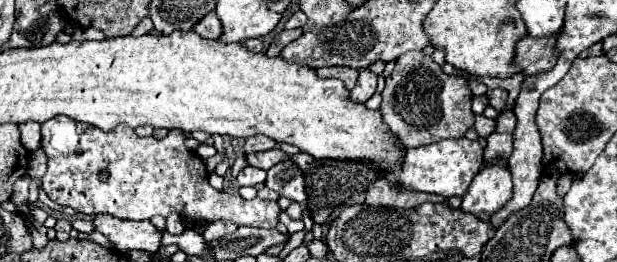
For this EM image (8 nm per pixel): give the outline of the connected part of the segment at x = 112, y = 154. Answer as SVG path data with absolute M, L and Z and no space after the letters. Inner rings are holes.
M51 118L41 126L41 148L47 154L49 166L47 174L43 176L43 190L47 196L61 204L69 206L81 214L109 214L115 218L125 218L125 220L149 220L157 214L169 216L171 212L179 212L185 220L189 218L191 222L199 220L231 220L239 226L259 226L259 228L275 228L279 224L279 214L281 208L277 202L271 200L245 200L239 194L229 194L229 192L217 192L209 184L209 174L203 164L203 160L185 148L185 136L179 130L169 130L167 138L157 140L157 138L141 138L135 134L133 128L129 126L117 126L111 132L103 132L95 126L87 126L83 122L75 122L71 118ZM101 172L107 172L109 176L105 180L99 178Z

